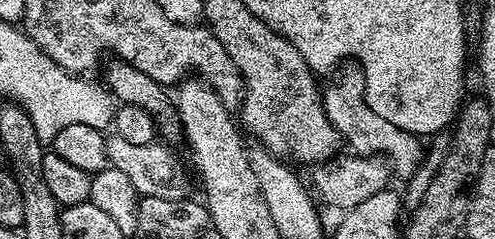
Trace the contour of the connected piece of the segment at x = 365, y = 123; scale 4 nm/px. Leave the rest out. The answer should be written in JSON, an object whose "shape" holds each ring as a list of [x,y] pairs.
{"shape":[[[343,68],[337,74],[338,81],[334,81],[330,86],[325,86],[322,93],[322,106],[328,115],[328,119],[334,124],[334,130],[351,145],[355,154],[364,157],[377,157],[388,166],[389,172],[394,173],[402,179],[408,179],[417,171],[419,165],[424,160],[424,148],[415,134],[404,131],[396,127],[396,123],[388,123],[372,107],[368,107],[364,96],[364,78],[357,68]]]}

